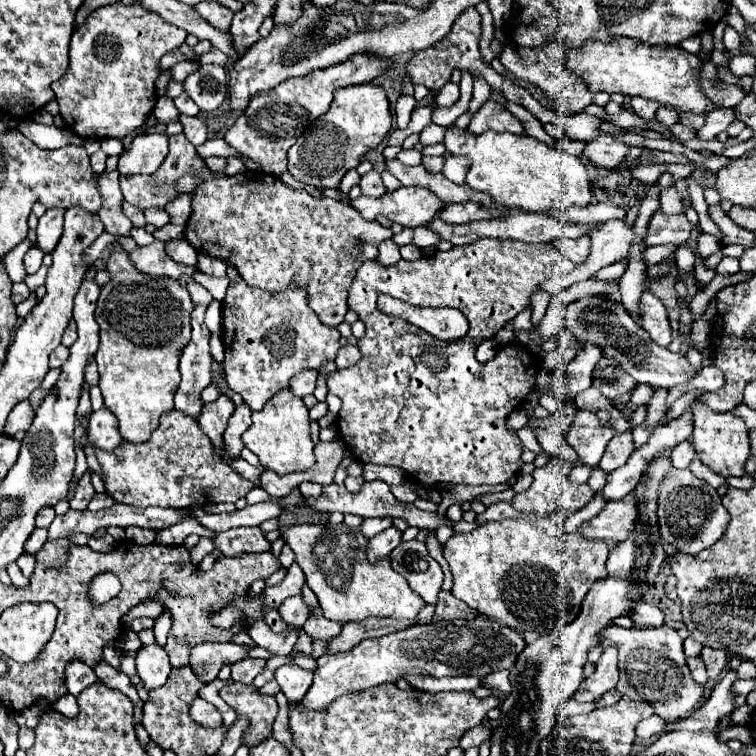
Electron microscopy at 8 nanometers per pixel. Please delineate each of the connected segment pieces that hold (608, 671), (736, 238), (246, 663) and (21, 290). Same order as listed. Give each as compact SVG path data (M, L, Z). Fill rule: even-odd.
M607 647L597 661L597 667L591 677L587 677L579 689L573 693L573 699L577 701L595 701L603 693L615 689L619 679L619 667L617 667L617 647Z
M719 205L709 207L709 211L711 211L711 219L717 223L717 227L723 233L723 243L725 245L739 244L744 247L751 247L755 243L755 233L731 223L731 219L727 219L727 215L721 211Z
M243 659L239 663L231 665L231 677L233 681L239 681L243 685L253 685L255 675L265 667L265 659Z
M24 282L14 283L12 287L11 299L15 305L22 303L30 295L30 290Z

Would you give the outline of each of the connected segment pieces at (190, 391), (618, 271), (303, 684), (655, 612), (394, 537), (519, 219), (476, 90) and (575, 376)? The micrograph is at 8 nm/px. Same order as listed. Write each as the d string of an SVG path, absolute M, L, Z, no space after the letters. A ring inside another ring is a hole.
M195 307L191 313L191 327L193 337L183 349L179 371L181 371L181 385L175 393L175 409L183 411L189 417L197 417L203 401L201 391L211 383L211 349L209 349L209 329L203 323L205 307Z
M625 257L623 261L617 261L617 263L613 263L613 265L603 267L603 269L595 275L595 279L619 279L619 277L625 273L625 269L627 269L627 257Z
M283 665L275 671L275 679L285 697L297 703L299 699L303 699L303 695L307 695L313 683L313 671L305 671L299 665Z
M639 603L639 607L633 611L631 619L635 621L637 627L661 627L663 621L663 611L659 607L647 605L647 603Z
M389 527L387 531L381 531L367 543L367 559L371 563L385 559L399 543L401 543L401 531L397 527Z
M513 211L507 219L487 219L487 221L473 221L473 223L465 223L465 225L449 225L441 219L433 219L429 223L429 227L441 237L451 241L453 245L465 245L465 243L473 243L475 239L481 237L501 237L501 239L519 239L519 241L527 241L527 243L547 243L547 241L555 241L561 237L579 237L579 235L591 235L593 227L583 227L581 223L571 223L571 221L559 221L551 215L541 215L541 213L521 213L521 211Z
M475 79L475 85L473 85L473 97L471 97L471 101L469 101L467 113L475 115L475 113L483 107L483 103L489 101L489 99L491 99L491 87L489 87L483 79Z
M583 345L583 349L577 353L577 357L567 365L567 387L569 397L575 397L577 393L591 387L591 377L597 361L603 357L601 349L597 345Z

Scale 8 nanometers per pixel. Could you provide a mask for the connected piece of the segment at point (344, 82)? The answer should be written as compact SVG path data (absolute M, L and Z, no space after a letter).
M355 55L347 63L327 67L323 71L313 71L307 77L287 79L283 85L267 91L257 93L243 115L237 117L235 125L225 133L225 141L237 149L239 153L247 155L251 161L259 163L265 173L283 175L287 171L287 151L299 139L299 135L323 113L327 113L333 93L341 87L361 85L375 79L387 67L387 59L379 59L373 55Z

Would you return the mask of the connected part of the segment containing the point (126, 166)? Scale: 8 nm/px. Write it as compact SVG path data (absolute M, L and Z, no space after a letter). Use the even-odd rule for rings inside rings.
M165 133L137 135L131 141L131 147L127 147L119 155L117 171L119 171L119 175L135 175L135 173L151 175L163 163L167 153L169 153L169 149L167 149Z

